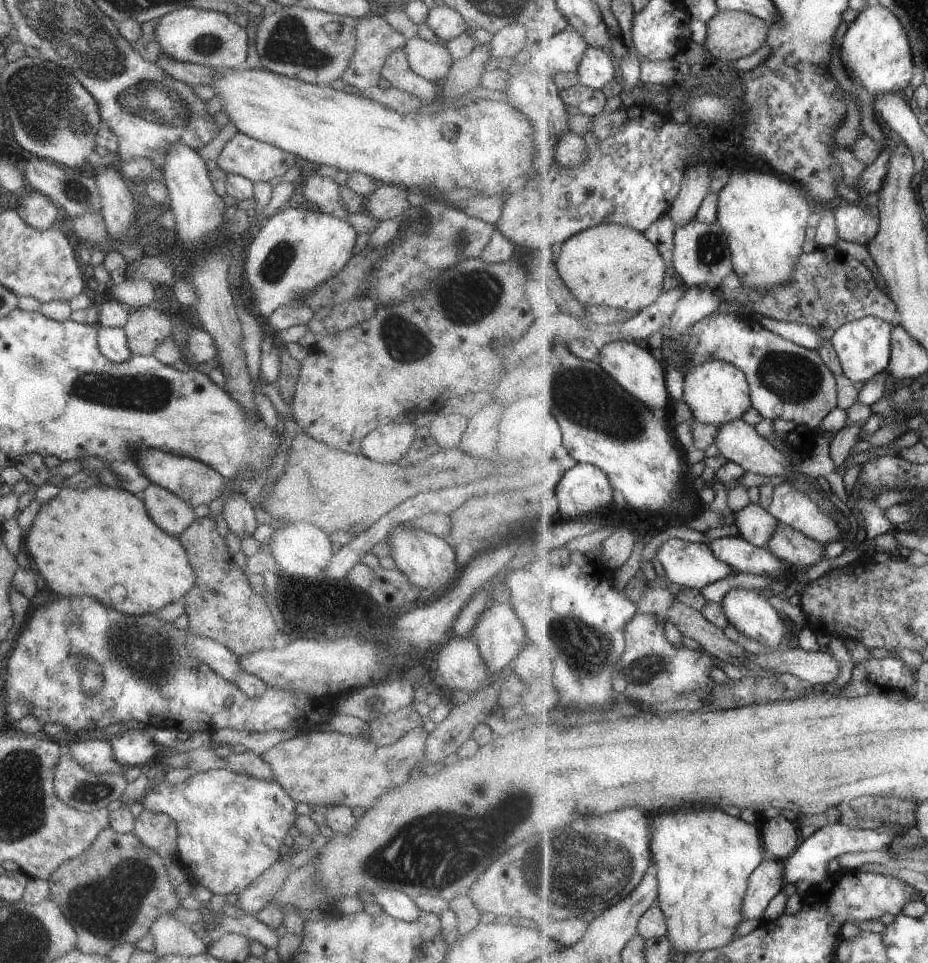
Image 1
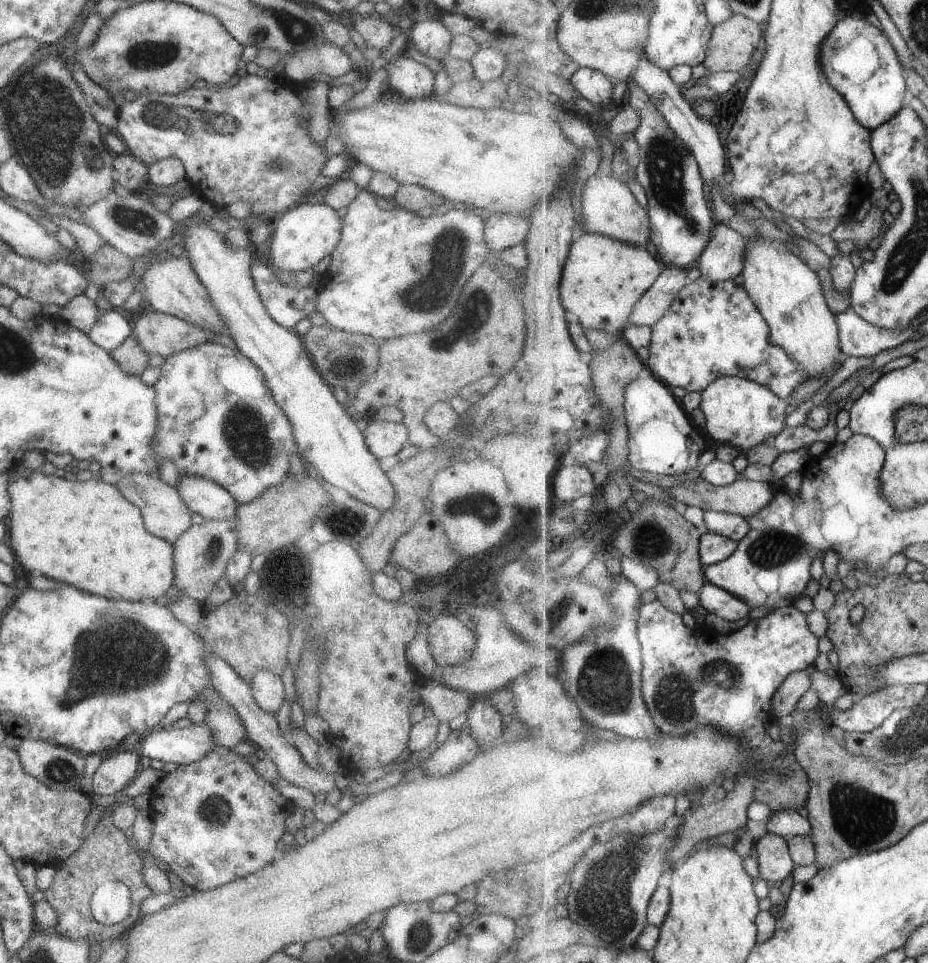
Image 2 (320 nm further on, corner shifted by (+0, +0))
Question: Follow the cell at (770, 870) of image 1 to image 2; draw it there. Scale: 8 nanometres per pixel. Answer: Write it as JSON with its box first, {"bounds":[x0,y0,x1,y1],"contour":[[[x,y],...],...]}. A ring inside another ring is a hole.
{"bounds":[755,832,795,882],"contour":[[[767,832],[755,842],[755,857],[759,864],[759,878],[769,882],[783,882],[795,868],[792,854],[784,836]]]}

